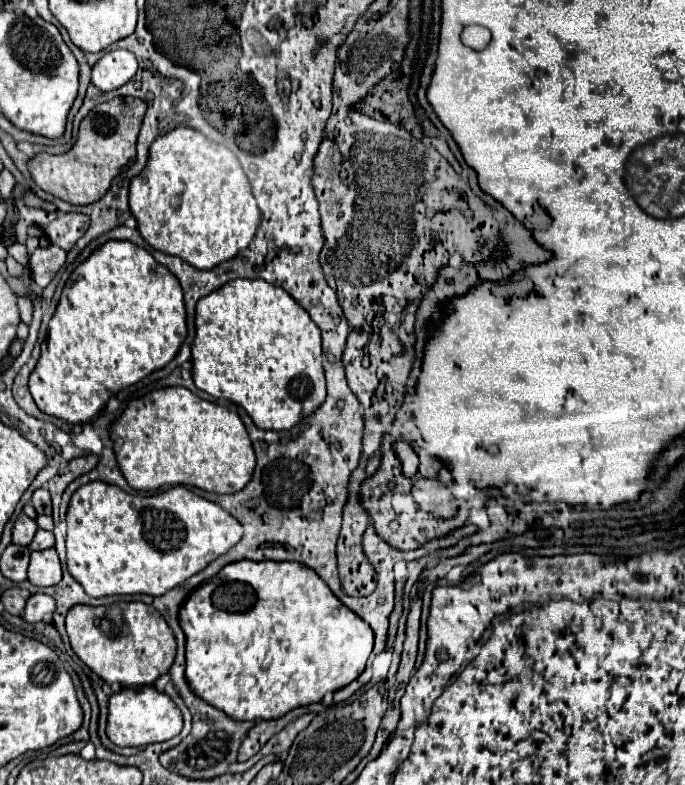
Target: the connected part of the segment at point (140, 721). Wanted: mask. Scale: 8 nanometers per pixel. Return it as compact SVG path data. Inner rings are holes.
M153 686L123 688L121 692L117 692L109 698L107 736L113 744L117 744L121 748L165 742L165 740L177 736L181 732L181 728L183 728L183 716L179 712L179 708L167 694L157 692Z

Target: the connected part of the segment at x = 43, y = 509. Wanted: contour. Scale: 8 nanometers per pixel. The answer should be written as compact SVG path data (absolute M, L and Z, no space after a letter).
M45 488L35 490L31 504L35 506L37 514L51 514L51 496L49 496L49 490L45 490Z

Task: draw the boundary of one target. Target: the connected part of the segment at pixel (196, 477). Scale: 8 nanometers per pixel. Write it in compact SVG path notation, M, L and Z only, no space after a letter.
M161 388L137 400L131 400L121 418L111 426L113 450L119 468L135 490L159 490L163 486L195 486L207 492L233 494L243 488L255 470L255 450L237 412L195 396L187 388Z

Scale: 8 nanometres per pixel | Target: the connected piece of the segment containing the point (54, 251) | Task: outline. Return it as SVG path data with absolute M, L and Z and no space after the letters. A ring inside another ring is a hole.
M57 246L37 248L29 256L29 268L35 276L35 284L39 288L45 288L55 278L55 274L61 270L61 266L65 264L65 258L67 258L67 252Z

